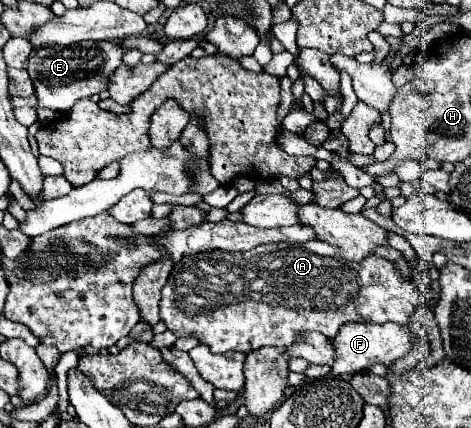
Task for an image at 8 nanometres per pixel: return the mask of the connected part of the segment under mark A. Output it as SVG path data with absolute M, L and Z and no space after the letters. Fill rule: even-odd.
M308 241L308 243L274 243L274 245L258 245L248 253L232 253L232 251L206 251L202 255L184 255L172 269L170 279L166 283L166 287L162 289L162 299L160 299L160 317L166 323L166 327L170 331L176 333L176 337L182 335L196 335L200 339L200 343L208 345L212 353L226 353L226 351L240 351L240 353L250 353L258 347L266 347L266 345L282 345L282 347L290 347L290 343L296 343L300 335L304 333L312 333L318 331L326 337L334 337L338 335L338 331L342 329L344 323L410 323L410 315L416 311L418 305L422 305L422 291L414 285L412 279L406 279L398 273L396 265L388 259L376 257L376 255L368 255L362 263L356 261L348 261L342 259L342 253L328 243L322 241Z

